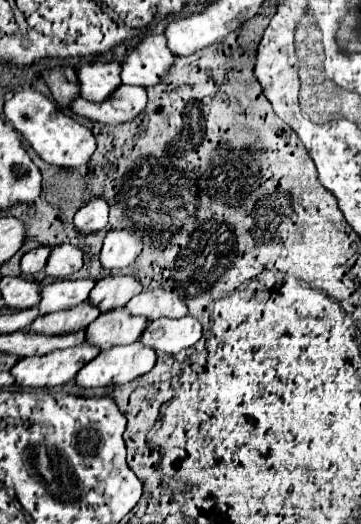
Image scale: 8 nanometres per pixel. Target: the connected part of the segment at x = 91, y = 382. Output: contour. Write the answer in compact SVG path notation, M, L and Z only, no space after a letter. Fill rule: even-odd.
M142 344L116 346L102 350L94 360L90 360L78 374L78 388L106 388L116 384L128 384L138 376L152 370L156 362L156 352Z

